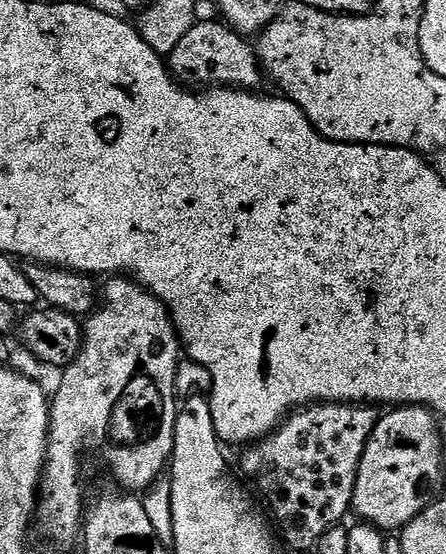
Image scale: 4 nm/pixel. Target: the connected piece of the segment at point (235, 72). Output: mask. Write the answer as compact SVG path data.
M200 19L185 34L179 45L169 54L169 71L183 86L222 86L225 88L241 88L244 90L262 89L265 73L259 63L256 49L246 44L244 37L236 32L230 24L215 20Z

